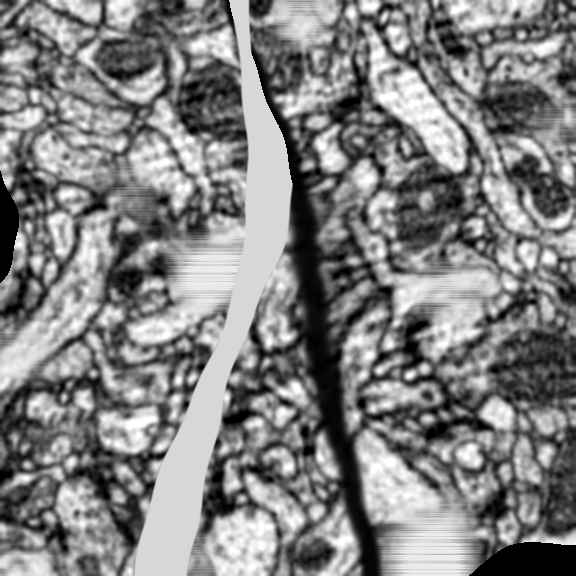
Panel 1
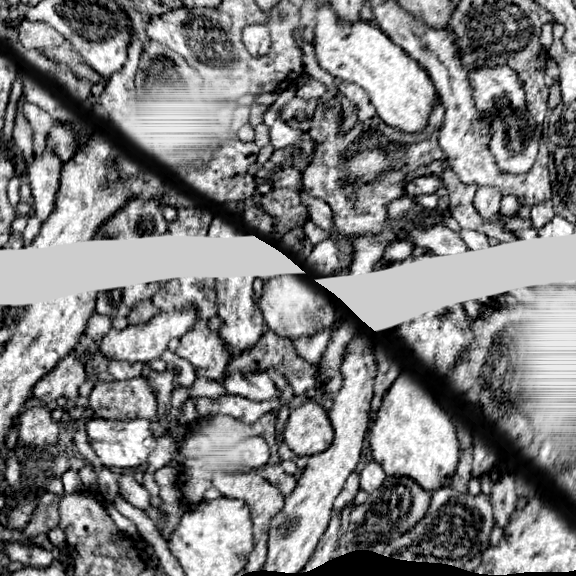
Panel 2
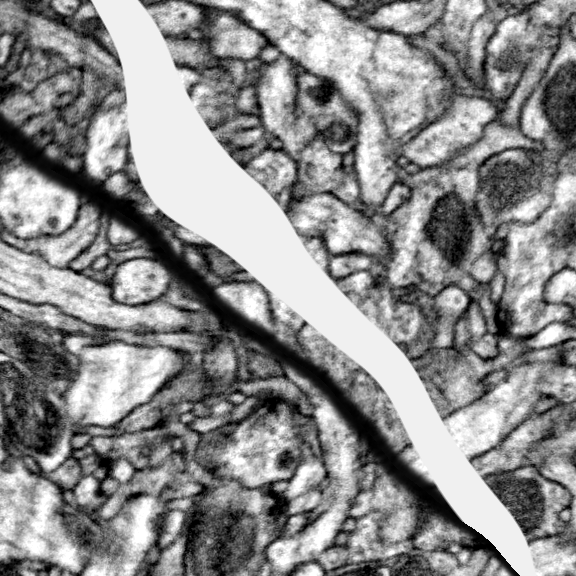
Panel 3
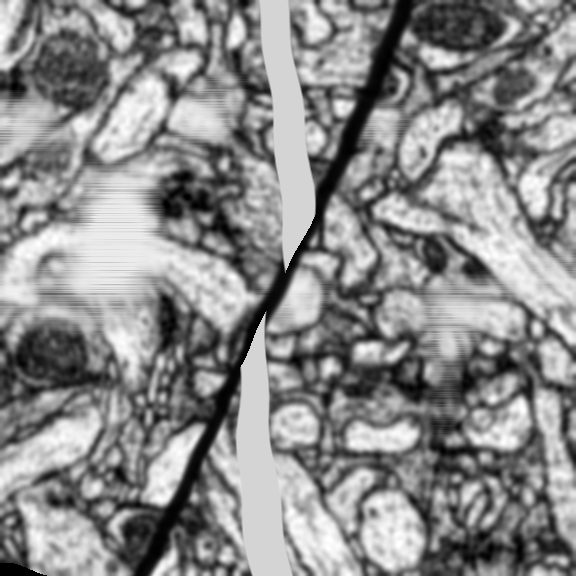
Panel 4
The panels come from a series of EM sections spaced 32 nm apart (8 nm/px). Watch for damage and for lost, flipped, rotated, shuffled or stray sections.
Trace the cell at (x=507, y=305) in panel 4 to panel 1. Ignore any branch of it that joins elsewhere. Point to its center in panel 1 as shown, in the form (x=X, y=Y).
(x=163, y=329)

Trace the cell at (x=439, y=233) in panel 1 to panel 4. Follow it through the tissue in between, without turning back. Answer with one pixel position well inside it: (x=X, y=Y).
(x=183, y=182)

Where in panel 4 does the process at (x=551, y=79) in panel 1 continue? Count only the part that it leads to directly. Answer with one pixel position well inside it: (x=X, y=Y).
(x=64, y=71)

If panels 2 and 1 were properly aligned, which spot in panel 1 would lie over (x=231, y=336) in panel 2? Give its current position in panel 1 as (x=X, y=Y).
(x=268, y=332)

